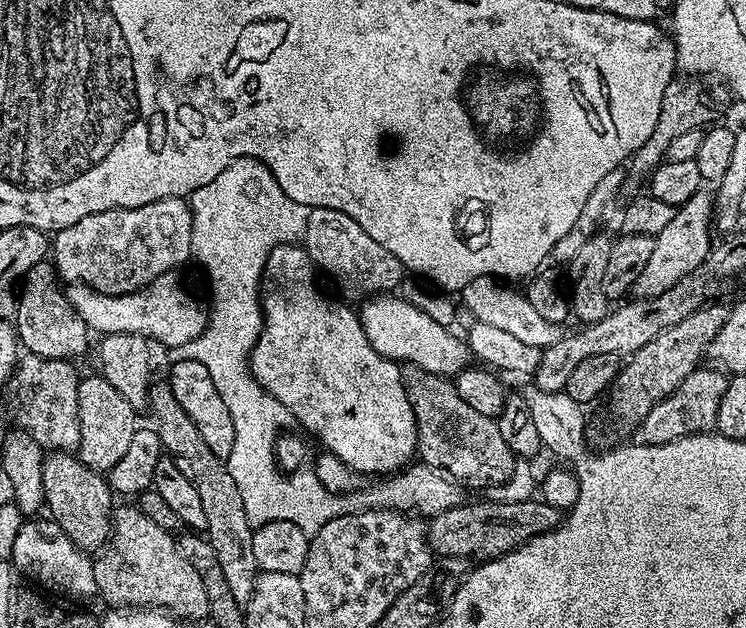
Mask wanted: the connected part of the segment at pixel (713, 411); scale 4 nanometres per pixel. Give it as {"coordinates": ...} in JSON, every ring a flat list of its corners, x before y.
{"coordinates":[[696,367,688,377,683,378,677,389,646,414,642,423,643,443,669,444,678,438,698,436,701,432,712,432,716,428,718,406,722,402,722,394,726,394,729,377,719,367,708,367,712,368]]}

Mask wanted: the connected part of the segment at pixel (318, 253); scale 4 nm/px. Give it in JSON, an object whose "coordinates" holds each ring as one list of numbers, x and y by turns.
{"coordinates":[[313,208,308,213,306,230,302,246,316,263,317,269,336,279,340,288,353,292,359,298,367,298,377,294,388,294,400,284,400,279,406,275,406,269,382,242,374,242,370,234,350,214,333,208]]}

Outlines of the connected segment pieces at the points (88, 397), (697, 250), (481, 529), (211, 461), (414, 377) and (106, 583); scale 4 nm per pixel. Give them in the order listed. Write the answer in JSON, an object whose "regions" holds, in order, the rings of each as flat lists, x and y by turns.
{"regions":[[[99,374,85,375,78,386,78,406,80,407,80,447,79,460,94,471,106,474,126,454,130,441,134,439,138,427,137,409,106,378]],[[698,191,685,204,679,205,674,218,670,218,670,223,666,225,666,230,662,230,654,238,654,254,650,254,650,262,646,266,646,270,642,270,642,274,636,279,631,289,637,297,657,296,662,290,674,286,674,282,678,282,678,278,693,272,708,257,714,244,714,239,712,240,712,236,714,237,714,200,711,195,707,196,706,192]],[[481,498,477,504,465,502,431,517,426,524,426,535,437,557,491,558,514,551,518,546,554,530,560,523,561,509,539,498,522,502,498,502]],[[156,382,149,387,147,407,152,408,152,416,156,419,154,427,164,444,165,453,171,456,178,470,182,470,182,474,194,482,194,490,198,490,206,514,206,539,210,546,214,546,214,554,218,554,218,563,222,565,222,575,230,586,230,594,234,594,234,602,241,606,248,604,250,594,254,594,254,582,258,575,252,545,254,526,246,518,242,494,238,494,238,486,234,478,230,478,227,463,220,460,210,446,206,446,202,434,198,434,198,426,194,426,186,410,178,406,174,390,167,382]],[[404,364,402,382,406,398,410,398,410,410,414,410,416,450,423,463,445,468,461,484,473,484,481,490,506,482,506,478,514,474,518,457,502,438,497,421,486,414,478,414,478,410,462,402,456,393,455,383,449,377,430,374,413,364]],[[136,506,115,509,112,535,99,549,92,565,97,593,101,597,104,595,108,606,163,606,173,610,191,596,203,598,206,594,198,570,194,570,180,552,177,537,158,526]]]}

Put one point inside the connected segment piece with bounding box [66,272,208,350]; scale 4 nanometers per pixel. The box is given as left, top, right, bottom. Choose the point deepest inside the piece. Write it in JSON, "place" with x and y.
{"place":[165,310]}

